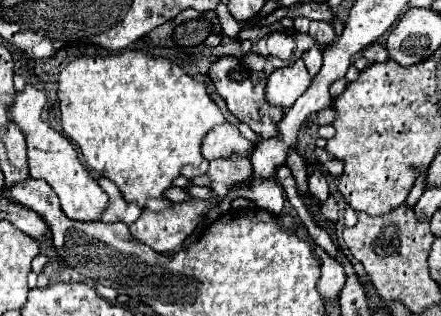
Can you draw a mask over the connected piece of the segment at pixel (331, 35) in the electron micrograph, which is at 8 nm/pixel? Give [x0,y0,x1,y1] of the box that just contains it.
[309,22,335,44]

